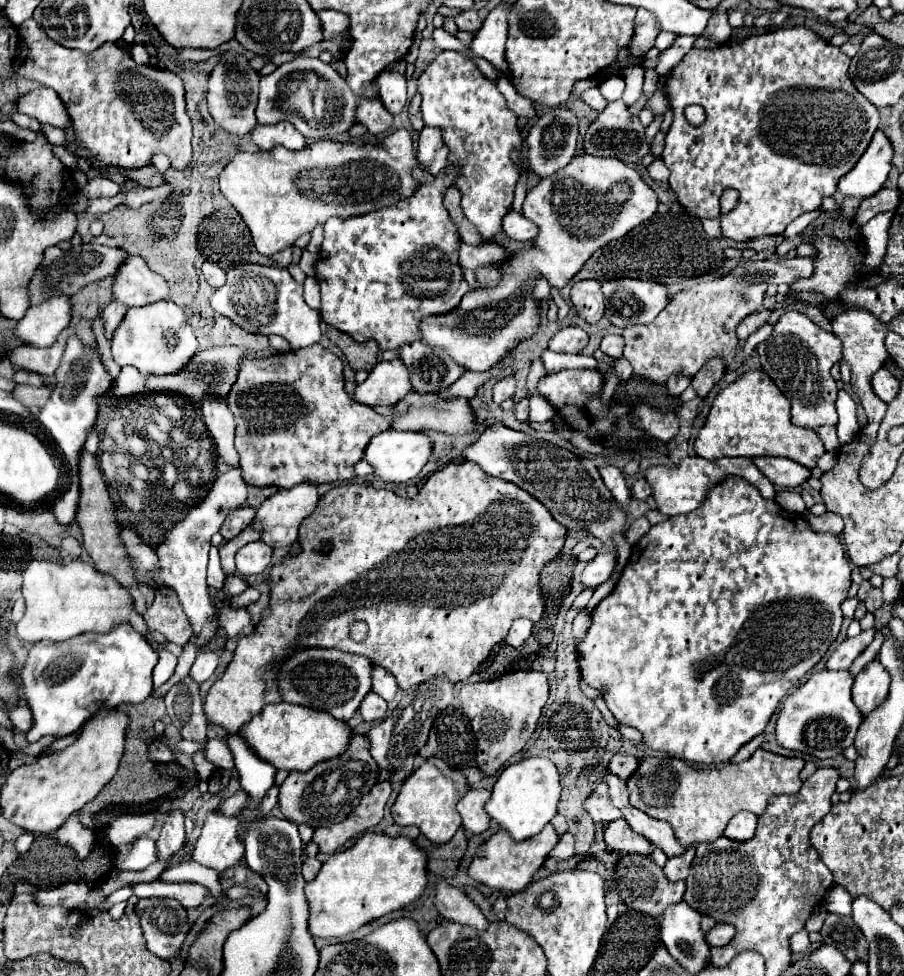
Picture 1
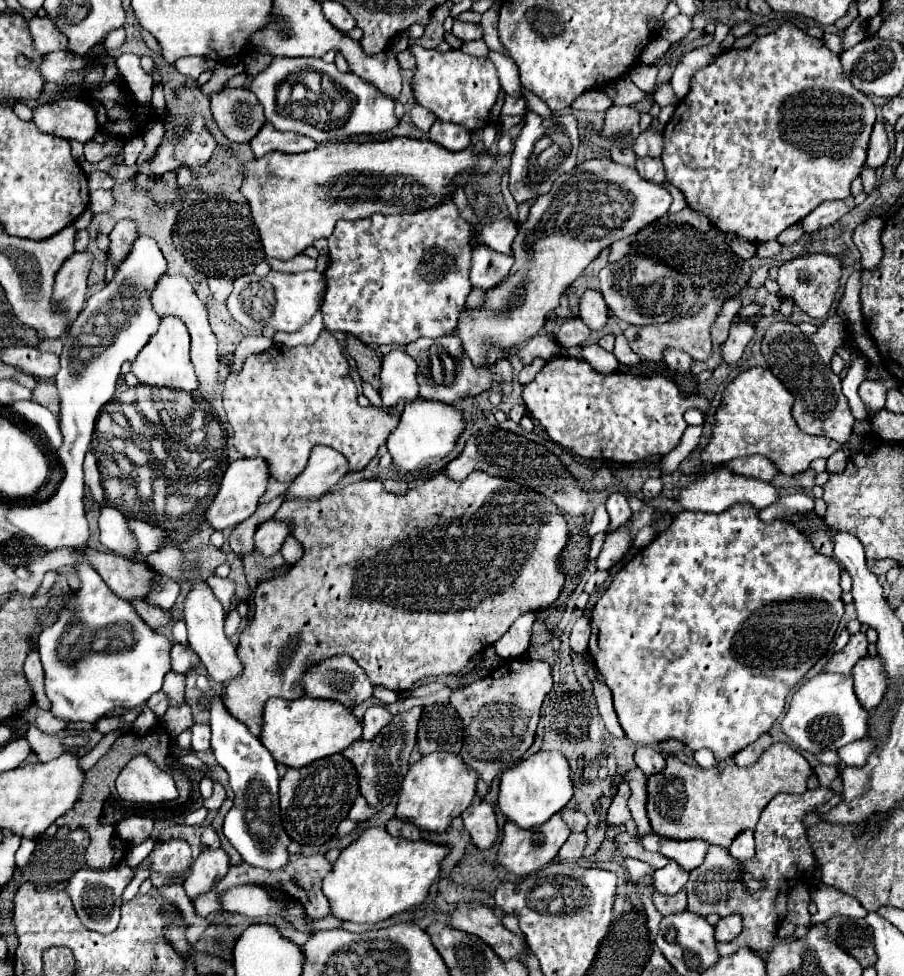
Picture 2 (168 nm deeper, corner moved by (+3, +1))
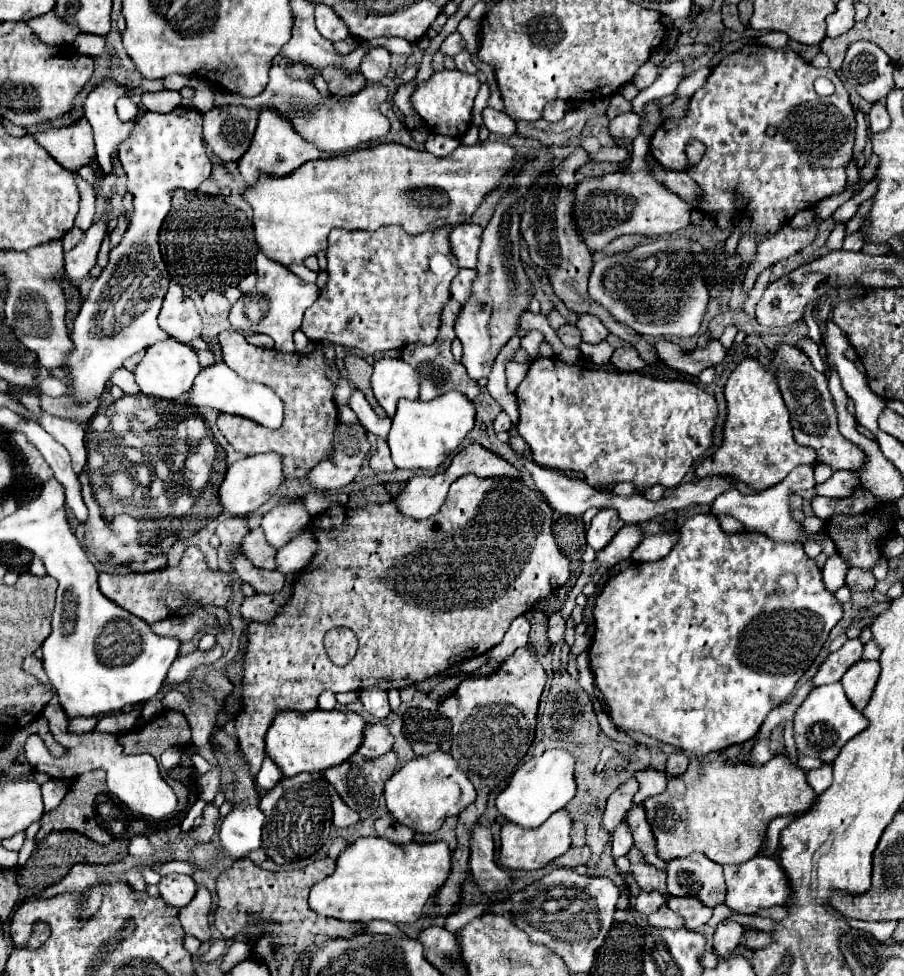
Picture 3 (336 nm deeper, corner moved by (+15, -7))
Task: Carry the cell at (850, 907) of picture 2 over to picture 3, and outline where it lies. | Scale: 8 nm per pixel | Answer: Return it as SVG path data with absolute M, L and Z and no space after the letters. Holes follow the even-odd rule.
M755 856L745 864L739 866L725 866L725 882L727 882L727 898L725 904L739 914L757 914L761 908L771 906L783 906L789 902L789 882L783 874L783 868L777 864L777 860L769 856Z

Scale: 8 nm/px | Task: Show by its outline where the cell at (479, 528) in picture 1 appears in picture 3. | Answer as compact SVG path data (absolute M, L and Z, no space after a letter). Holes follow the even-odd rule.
M463 474L461 478L457 478L451 484L449 494L447 494L441 510L435 516L425 518L425 520L405 520L405 516L401 516L397 512L395 502L369 504L369 506L357 508L357 510L351 510L347 506L333 506L327 512L323 512L319 518L313 518L305 530L311 530L315 534L315 538L319 542L319 550L317 550L315 558L311 560L311 564L303 572L299 572L299 578L293 586L291 600L281 608L281 612L269 624L251 622L247 628L249 646L247 646L245 664L243 664L243 668L245 668L245 676L243 676L243 706L245 706L245 710L237 716L235 728L237 728L239 742L241 742L239 744L241 754L245 756L247 764L249 764L249 772L253 774L253 778L257 776L261 762L265 758L265 734L267 734L269 726L273 724L273 720L279 712L285 712L285 710L309 712L317 706L317 698L325 690L349 692L349 690L363 690L369 686L377 686L383 690L405 688L405 686L423 682L431 676L437 676L437 674L445 672L447 668L451 668L453 664L481 656L481 654L489 652L493 646L497 646L517 616L525 614L539 598L545 598L547 594L551 594L553 580L557 580L559 586L569 580L569 558L559 550L559 546L553 538L553 532L551 532L551 524L553 524L553 510L531 488L527 488L521 478L499 478L499 480L495 480L495 478L479 478L475 474ZM543 538L553 540L551 544L555 548L547 554L547 558L543 558ZM337 626L347 626L349 630L353 630L357 636L357 642L359 642L357 654L347 666L335 666L323 648L325 632L331 628L337 628Z

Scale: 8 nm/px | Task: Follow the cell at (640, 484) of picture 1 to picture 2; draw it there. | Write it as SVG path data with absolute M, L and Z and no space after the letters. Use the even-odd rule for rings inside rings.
M649 478L645 484L643 484L643 496L645 498L655 498L655 496L659 496L659 492L661 492L661 478Z

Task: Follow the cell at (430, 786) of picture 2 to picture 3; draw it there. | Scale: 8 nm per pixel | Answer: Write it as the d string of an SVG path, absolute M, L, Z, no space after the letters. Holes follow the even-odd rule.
M431 752L427 756L417 756L405 762L387 782L385 782L385 802L389 812L401 822L411 826L421 834L431 834L441 828L441 820L447 816L457 816L469 804L475 802L475 788L467 774L457 766L451 754Z

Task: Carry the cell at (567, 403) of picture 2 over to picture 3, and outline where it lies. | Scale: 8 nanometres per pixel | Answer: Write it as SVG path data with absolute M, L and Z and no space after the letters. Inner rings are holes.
M537 358L531 362L527 376L519 384L519 392L515 392L517 404L519 404L519 424L517 430L523 436L523 440L531 448L531 456L539 466L545 468L555 468L555 470L573 470L581 472L587 480L589 486L605 490L611 484L619 482L633 482L635 492L645 492L653 484L661 484L665 488L675 488L681 484L683 476L691 468L691 464L713 444L713 428L715 428L715 418L717 418L717 402L711 394L707 394L703 388L699 388L693 382L685 380L659 380L653 376L643 376L637 372L605 372L605 370L593 370L593 368L583 368L583 366L567 366L559 358Z

